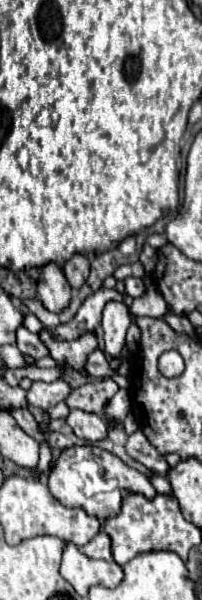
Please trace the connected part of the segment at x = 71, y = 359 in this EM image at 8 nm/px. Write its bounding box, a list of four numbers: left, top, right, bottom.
[40,329,98,375]

